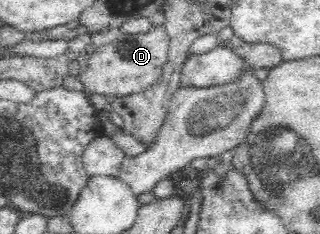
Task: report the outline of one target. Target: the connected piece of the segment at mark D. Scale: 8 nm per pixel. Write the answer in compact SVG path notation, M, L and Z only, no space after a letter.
M153 25L145 33L121 33L114 42L96 49L92 55L82 59L79 79L88 96L90 94L113 94L124 97L144 92L162 74L170 48L170 37L163 25Z

